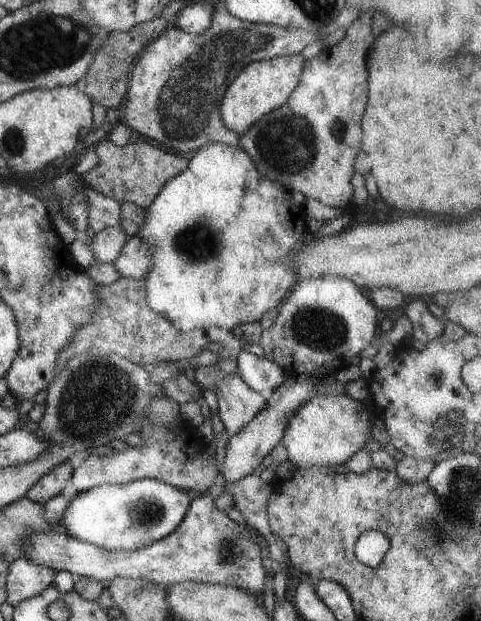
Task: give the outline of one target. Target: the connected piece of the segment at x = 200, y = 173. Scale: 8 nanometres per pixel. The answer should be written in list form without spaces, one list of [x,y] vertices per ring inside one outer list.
[[[211,143],[198,148],[189,156],[186,168],[171,180],[167,180],[153,202],[150,202],[149,206],[144,208],[143,216],[145,218],[143,218],[141,226],[135,232],[135,235],[147,244],[149,256],[151,256],[149,272],[147,272],[145,278],[142,278],[147,308],[161,314],[169,324],[173,325],[173,328],[180,331],[206,328],[223,328],[223,330],[231,331],[240,324],[258,322],[262,314],[267,312],[269,308],[274,308],[283,300],[288,290],[296,282],[295,272],[293,272],[295,248],[296,246],[303,246],[308,240],[305,230],[306,214],[304,206],[303,204],[295,205],[290,197],[290,192],[289,194],[287,192],[284,187],[279,186],[278,182],[269,182],[269,180],[261,178],[261,175],[255,170],[255,166],[253,166],[252,160],[239,146]]]

